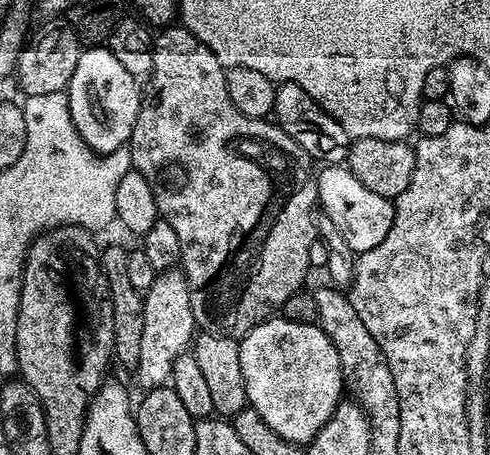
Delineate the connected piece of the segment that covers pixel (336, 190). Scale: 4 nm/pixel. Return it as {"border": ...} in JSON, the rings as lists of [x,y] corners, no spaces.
{"border":[[[324,164],[318,170],[315,182],[322,216],[333,219],[337,231],[341,231],[341,239],[345,239],[345,243],[349,243],[357,255],[373,251],[373,247],[377,247],[377,243],[389,235],[389,227],[393,227],[395,218],[392,198],[377,195],[377,191],[369,191],[369,187],[365,187],[365,183],[361,183],[361,179],[357,179],[357,175],[353,175],[346,164]]]}

